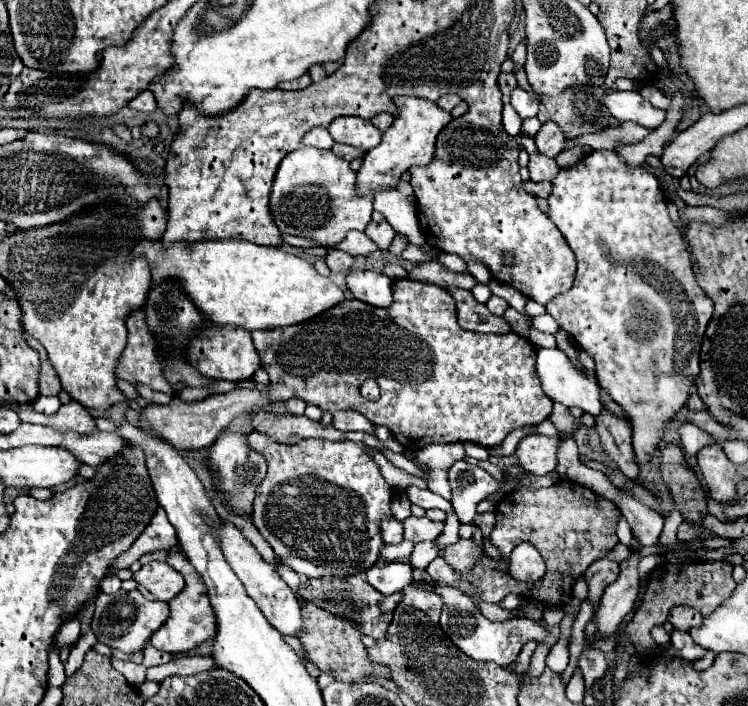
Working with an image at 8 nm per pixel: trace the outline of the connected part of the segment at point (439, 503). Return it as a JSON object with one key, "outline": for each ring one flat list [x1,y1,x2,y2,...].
{"outline":[[408,486,406,490,406,496,410,498,412,504,428,510,428,508,440,508,444,512,452,512,452,504,448,500,444,500,442,496,426,490,426,488,418,488,418,486]]}

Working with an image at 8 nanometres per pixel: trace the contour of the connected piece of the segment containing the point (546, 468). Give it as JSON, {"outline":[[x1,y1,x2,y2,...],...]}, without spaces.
{"outline":[[530,434,516,446,514,456,518,464,536,476,544,476,556,468,556,450,560,436,540,436]]}

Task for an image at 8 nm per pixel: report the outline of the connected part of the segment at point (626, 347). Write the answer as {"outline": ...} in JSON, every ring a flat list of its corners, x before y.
{"outline":[[594,150,588,156,584,156,578,164,570,166,570,168,562,168,556,178,552,180,552,194,548,196,548,218,556,224,556,228,564,234,568,246,574,250,576,254,576,262,578,262,578,270,576,270,576,280,574,286,564,292,554,296,548,304,546,310,548,314,552,314,560,326,576,340,576,344,586,350,594,362,596,362,596,378,598,384,612,396,612,400,616,404,622,406,622,410,626,412,626,416,630,418,632,424,632,448,634,448,634,460,638,466,648,464,654,456,654,452,658,450,658,444,662,442,662,434,666,424,676,416,676,412,686,404,690,392,694,390,694,380,700,374,700,346,702,346,702,338,704,338,704,330,712,318,714,312,714,304,712,300,708,300,708,296,704,296,704,290,698,288,694,272,692,272,692,260,690,260,690,252,686,250,686,242,680,236,678,228,674,226,674,222,668,216,668,208,666,208,666,194,658,182,658,178,650,172,646,172,640,166,628,166,618,150]]}

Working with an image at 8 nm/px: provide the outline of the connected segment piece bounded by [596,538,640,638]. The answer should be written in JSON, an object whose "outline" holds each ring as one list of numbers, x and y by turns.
{"outline":[[636,538,632,540,630,550,634,552,634,556,620,562,620,576,616,582,612,582,606,588,600,608,596,612,596,626,598,626,598,632,604,634,604,638,610,638,616,634,626,614,634,608,634,602,640,592,640,574,638,574,640,556,636,554,640,550,640,542]]}

